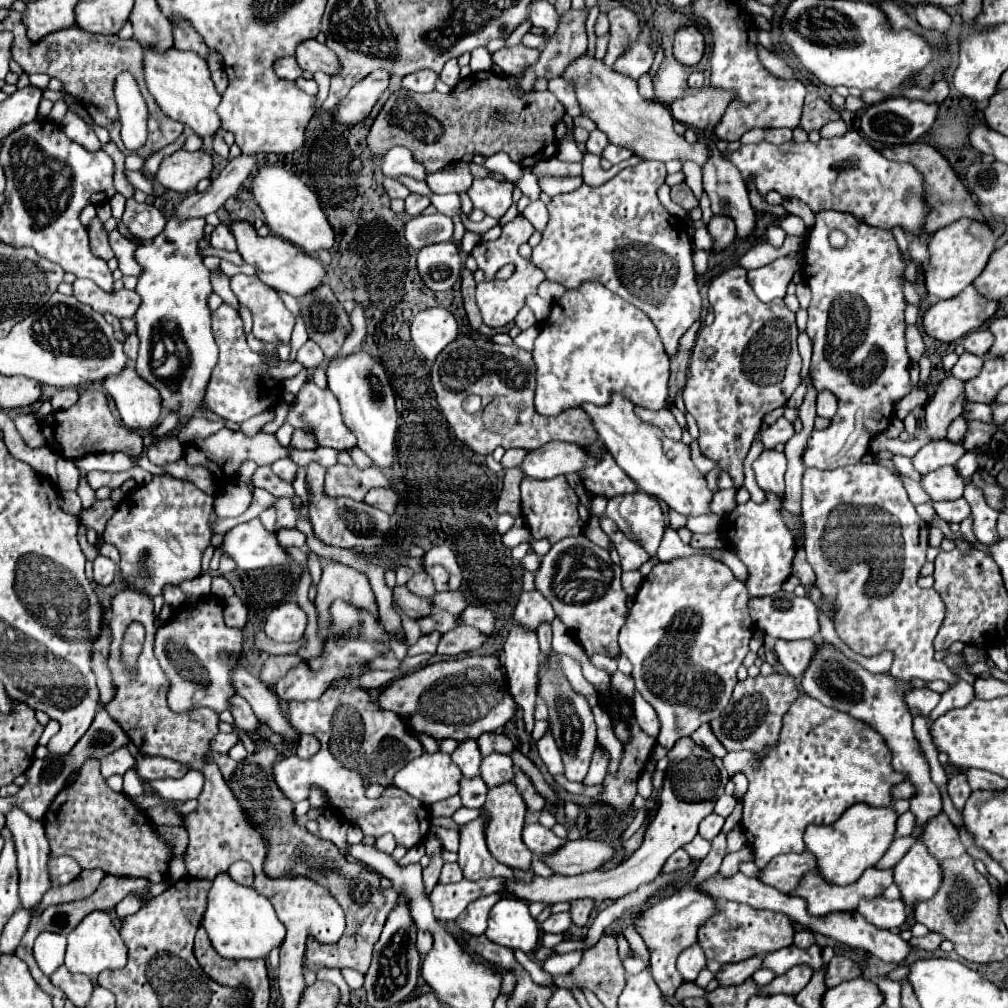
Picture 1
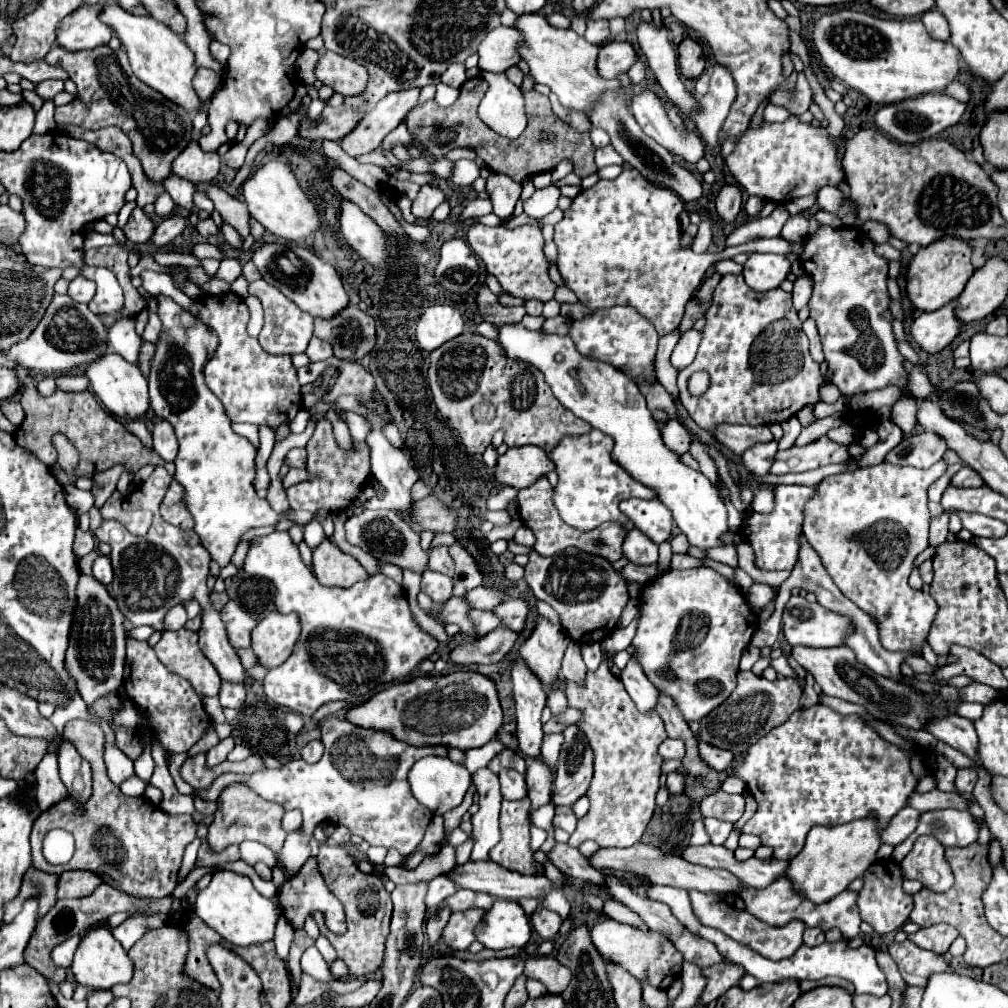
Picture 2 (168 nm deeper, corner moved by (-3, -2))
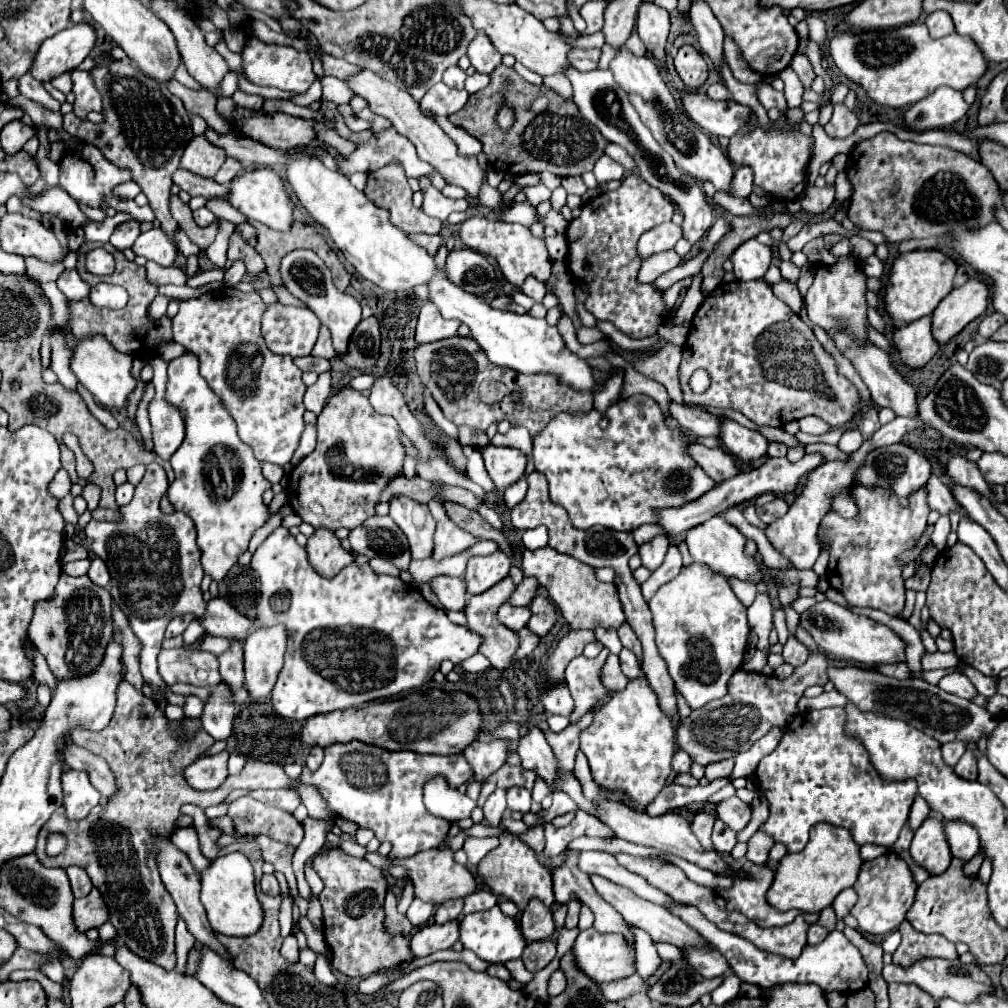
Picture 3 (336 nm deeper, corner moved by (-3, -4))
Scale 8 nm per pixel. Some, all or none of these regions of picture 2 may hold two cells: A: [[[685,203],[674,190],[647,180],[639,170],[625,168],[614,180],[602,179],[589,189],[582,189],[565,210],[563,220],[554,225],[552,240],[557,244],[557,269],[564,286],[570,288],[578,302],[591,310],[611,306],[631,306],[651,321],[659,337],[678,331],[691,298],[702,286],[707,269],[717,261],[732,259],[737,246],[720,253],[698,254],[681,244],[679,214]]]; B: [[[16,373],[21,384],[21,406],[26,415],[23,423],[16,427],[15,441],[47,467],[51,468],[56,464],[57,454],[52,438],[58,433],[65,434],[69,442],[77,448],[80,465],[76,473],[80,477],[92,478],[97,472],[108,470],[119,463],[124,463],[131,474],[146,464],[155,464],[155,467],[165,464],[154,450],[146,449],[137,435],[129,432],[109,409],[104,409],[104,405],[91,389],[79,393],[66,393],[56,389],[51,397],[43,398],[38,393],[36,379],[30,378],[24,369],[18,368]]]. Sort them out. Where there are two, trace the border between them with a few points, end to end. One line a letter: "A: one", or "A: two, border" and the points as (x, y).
A: one
B: one

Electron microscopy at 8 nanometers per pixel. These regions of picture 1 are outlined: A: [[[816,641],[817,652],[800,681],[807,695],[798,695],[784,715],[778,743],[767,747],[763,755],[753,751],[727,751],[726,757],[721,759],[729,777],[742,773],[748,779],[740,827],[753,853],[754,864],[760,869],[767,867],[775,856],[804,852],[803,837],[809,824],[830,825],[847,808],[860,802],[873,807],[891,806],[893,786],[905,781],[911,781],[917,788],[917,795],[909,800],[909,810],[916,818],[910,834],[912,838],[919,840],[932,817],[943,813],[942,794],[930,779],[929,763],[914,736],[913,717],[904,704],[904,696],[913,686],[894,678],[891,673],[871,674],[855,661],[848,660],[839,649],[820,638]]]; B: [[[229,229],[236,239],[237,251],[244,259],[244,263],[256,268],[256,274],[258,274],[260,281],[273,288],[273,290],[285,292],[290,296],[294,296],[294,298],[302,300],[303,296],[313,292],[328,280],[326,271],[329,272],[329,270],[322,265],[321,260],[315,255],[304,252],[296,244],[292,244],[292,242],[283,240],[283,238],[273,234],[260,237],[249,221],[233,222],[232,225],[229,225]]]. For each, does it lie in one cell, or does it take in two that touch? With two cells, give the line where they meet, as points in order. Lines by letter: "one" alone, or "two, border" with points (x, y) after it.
A: two, border (806, 695), (861, 719), (873, 727), (890, 752), (892, 765), (903, 772), (909, 780)
B: one

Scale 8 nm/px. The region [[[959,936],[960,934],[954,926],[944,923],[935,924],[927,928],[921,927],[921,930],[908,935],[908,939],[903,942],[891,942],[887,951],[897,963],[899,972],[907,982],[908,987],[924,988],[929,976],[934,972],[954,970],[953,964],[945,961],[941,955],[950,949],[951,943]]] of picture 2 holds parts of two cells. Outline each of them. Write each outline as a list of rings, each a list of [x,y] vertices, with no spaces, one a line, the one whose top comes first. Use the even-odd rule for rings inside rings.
[[[940,923],[927,928],[921,927],[921,930],[908,935],[908,940],[924,950],[942,955],[950,949],[951,943],[959,936],[960,934],[954,926]]]
[[[908,939],[903,942],[891,942],[887,951],[897,963],[908,987],[924,988],[929,976],[934,972],[954,970],[953,964],[945,961],[941,955],[924,950]]]

